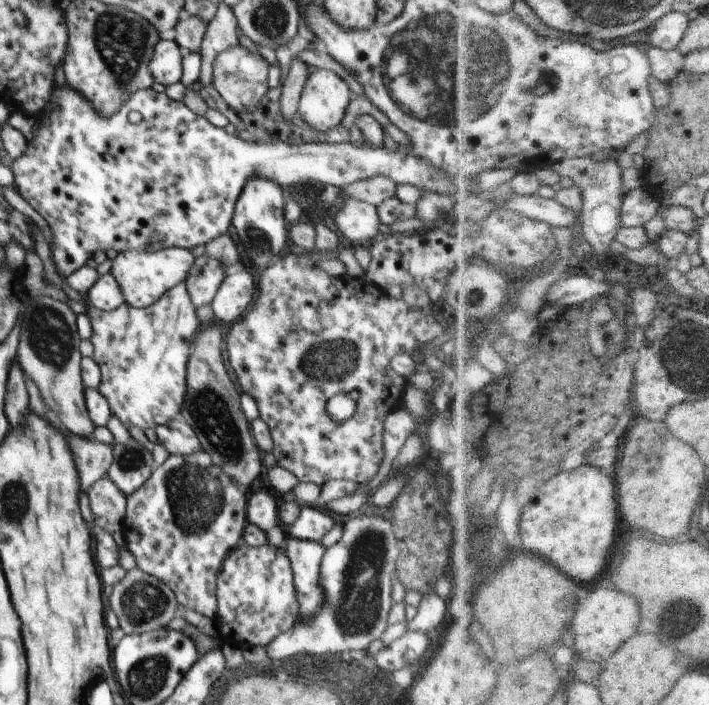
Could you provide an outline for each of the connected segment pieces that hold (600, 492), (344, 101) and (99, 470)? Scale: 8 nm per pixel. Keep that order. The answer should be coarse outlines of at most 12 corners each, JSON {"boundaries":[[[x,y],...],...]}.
{"boundaries":[[[588,461],[536,488],[524,550],[580,584],[616,542],[617,484]],[[312,68],[299,113],[316,131],[336,128],[354,98],[330,70]],[[62,427],[82,492],[107,475],[113,445]]]}

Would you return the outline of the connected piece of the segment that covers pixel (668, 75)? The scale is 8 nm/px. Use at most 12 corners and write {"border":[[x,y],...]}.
{"border":[[651,47],[652,74],[671,83],[686,70],[682,50]]}

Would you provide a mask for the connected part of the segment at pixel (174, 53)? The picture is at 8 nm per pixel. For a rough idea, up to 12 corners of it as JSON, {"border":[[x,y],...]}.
{"border":[[159,40],[149,63],[154,83],[168,88],[181,80],[181,50]]}

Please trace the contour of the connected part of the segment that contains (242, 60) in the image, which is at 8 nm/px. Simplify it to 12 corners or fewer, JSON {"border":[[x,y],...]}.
{"border":[[241,45],[214,60],[212,86],[228,107],[252,111],[269,66]]}

